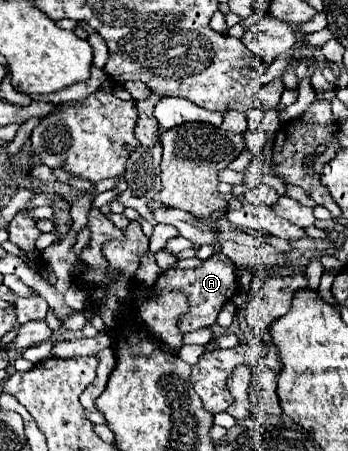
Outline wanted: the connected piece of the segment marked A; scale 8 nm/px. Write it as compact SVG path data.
M212 255L210 259L202 261L196 269L168 269L160 273L154 285L156 291L168 291L168 289L180 289L188 295L190 311L180 321L180 331L190 333L202 327L210 327L216 323L216 315L220 313L222 305L232 299L236 291L236 265L226 255Z

